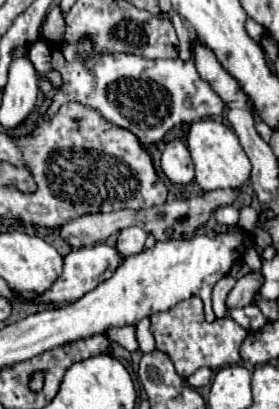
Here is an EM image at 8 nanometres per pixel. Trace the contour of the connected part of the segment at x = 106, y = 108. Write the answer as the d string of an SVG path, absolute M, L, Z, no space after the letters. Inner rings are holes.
M84 37L78 43L62 43L54 47L28 47L28 59L40 77L40 91L44 97L54 87L52 81L48 81L48 71L54 69L60 73L62 85L52 95L52 103L46 111L50 117L60 109L60 105L64 105L64 101L76 101L88 109L98 111L108 123L128 129L138 137L142 145L158 143L174 125L194 123L202 117L218 117L224 109L222 99L218 99L214 89L206 81L202 81L200 75L196 73L194 61L182 63L182 59L144 59L140 55L130 55L130 53L96 53L90 37ZM86 59L94 63L90 69L80 65Z

